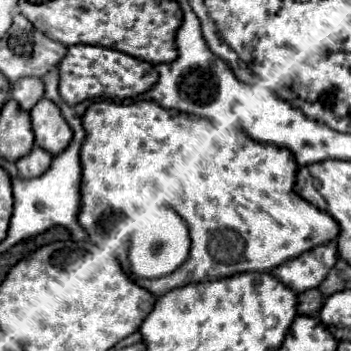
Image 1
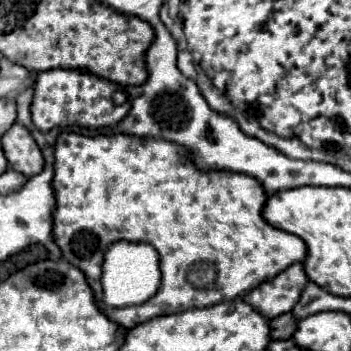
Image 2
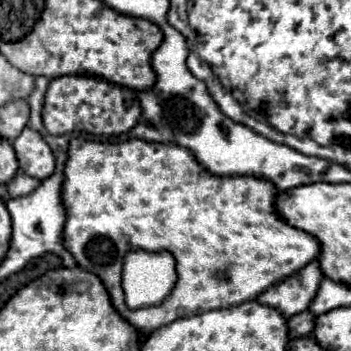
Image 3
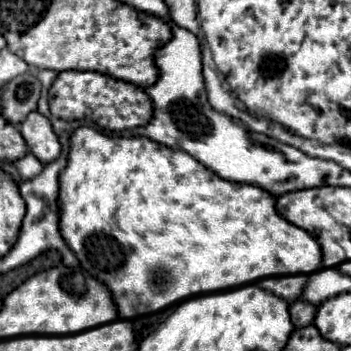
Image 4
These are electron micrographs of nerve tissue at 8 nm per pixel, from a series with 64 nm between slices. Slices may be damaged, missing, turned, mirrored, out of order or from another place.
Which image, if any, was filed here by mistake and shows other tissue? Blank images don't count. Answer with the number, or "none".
none

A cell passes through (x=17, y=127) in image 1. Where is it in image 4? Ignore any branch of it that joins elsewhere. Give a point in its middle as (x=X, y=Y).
(x=7, y=142)

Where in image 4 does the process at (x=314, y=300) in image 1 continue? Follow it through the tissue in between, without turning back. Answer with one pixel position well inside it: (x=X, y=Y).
(x=302, y=314)

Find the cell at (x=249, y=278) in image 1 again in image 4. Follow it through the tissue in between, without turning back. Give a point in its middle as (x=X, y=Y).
(x=212, y=349)

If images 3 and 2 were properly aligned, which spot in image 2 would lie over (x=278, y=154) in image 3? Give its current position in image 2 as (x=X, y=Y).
(x=262, y=156)

